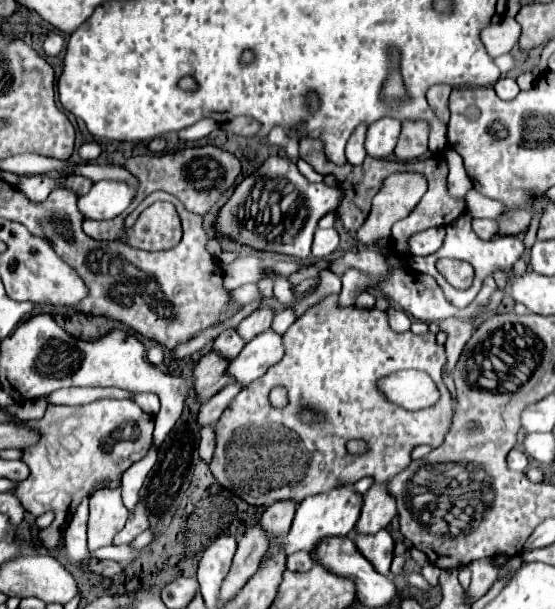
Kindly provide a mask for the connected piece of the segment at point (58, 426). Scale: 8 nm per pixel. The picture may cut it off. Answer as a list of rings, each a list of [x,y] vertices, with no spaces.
[[[104,398],[80,406],[48,406],[44,418],[36,420],[36,424],[42,428],[42,444],[24,450],[22,460],[30,466],[30,476],[18,482],[16,496],[34,516],[48,512],[50,508],[56,512],[52,526],[40,532],[42,544],[54,548],[76,506],[88,496],[94,482],[110,478],[112,488],[120,486],[122,472],[146,456],[154,420],[134,400]]]

